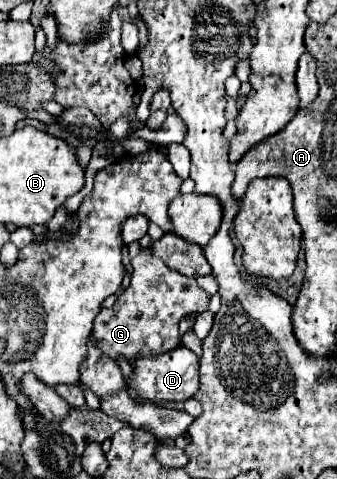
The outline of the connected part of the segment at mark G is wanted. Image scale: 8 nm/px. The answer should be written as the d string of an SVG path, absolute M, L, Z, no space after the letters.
M143 249L137 257L131 261L133 273L131 273L131 285L125 289L115 305L111 309L103 309L93 323L93 335L97 339L97 347L115 359L117 355L125 355L129 361L133 361L139 355L159 355L167 353L179 347L179 321L185 313L203 313L207 311L211 295L207 295L195 279L189 279L185 275L179 275L177 271L171 271L159 257L151 253L151 249Z

